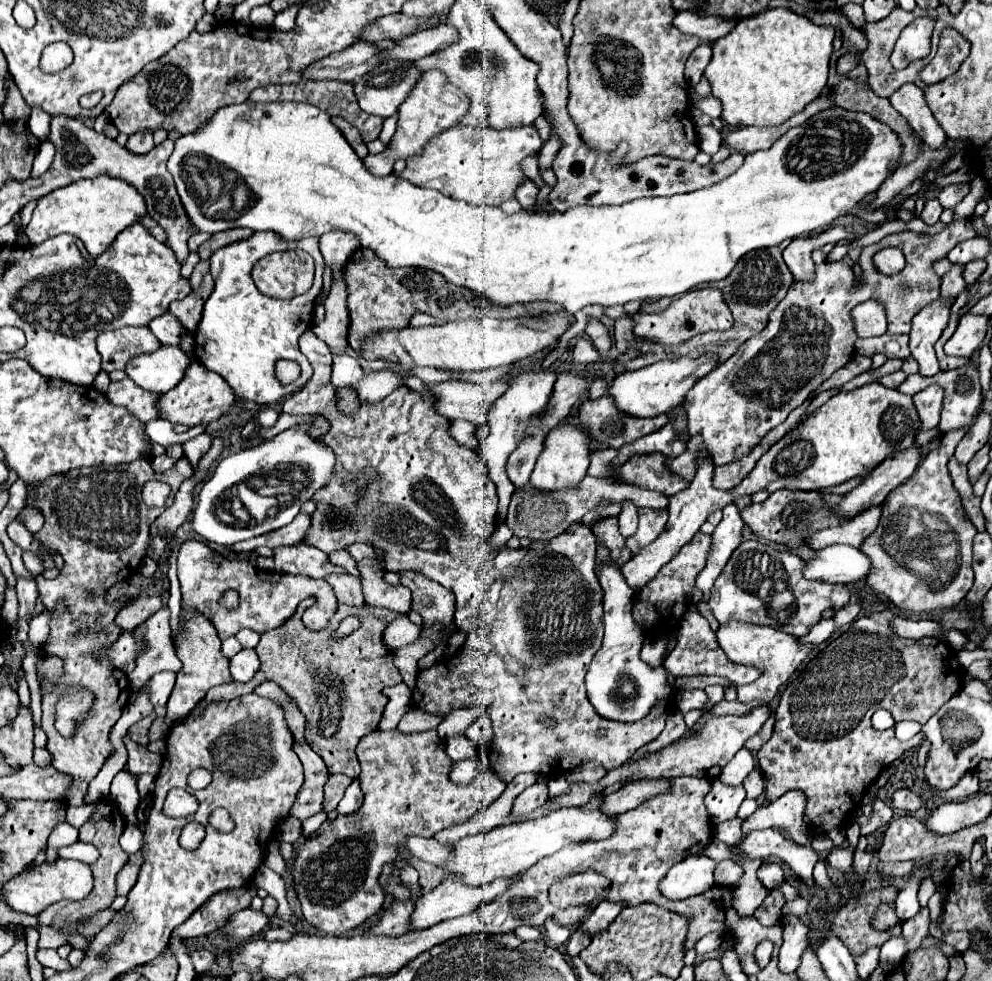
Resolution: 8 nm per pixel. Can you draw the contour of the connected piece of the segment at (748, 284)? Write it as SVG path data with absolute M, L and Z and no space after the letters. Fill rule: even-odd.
M779 244L779 246L773 246L773 248L763 248L763 250L757 250L757 252L749 252L737 262L737 268L733 268L733 272L725 280L719 280L719 282L711 284L713 288L723 292L725 302L727 302L727 306L733 314L733 320L735 320L733 328L729 328L725 332L701 334L701 336L695 336L693 340L681 344L679 348L665 348L663 344L657 344L657 342L635 340L635 336L631 332L631 326L633 326L631 318L617 320L615 322L615 346L617 346L617 350L621 354L627 348L635 348L639 352L637 358L623 364L625 370L639 370L639 368L651 366L659 360L673 360L673 358L681 358L681 356L699 358L701 354L715 354L721 364L725 360L729 360L739 350L739 346L743 342L747 342L749 338L753 338L755 334L759 334L767 326L767 318L769 318L771 310L777 308L777 304L785 298L785 294L789 290L789 284L793 284L793 274L789 272L789 268L785 266L785 262L781 258L783 248L785 248L785 244Z

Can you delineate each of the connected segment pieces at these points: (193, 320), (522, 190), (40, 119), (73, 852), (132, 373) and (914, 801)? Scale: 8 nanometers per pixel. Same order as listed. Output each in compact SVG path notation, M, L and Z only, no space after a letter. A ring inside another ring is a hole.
M207 274L203 278L201 286L193 294L185 296L183 300L175 300L169 306L169 312L175 314L181 320L181 324L185 324L185 328L189 328L191 332L195 332L197 326L199 326L199 322L201 322L201 316L203 316L203 304L211 296L213 288L215 288L215 282L213 282L211 274Z
M525 178L525 180L521 182L521 186L517 186L517 190L515 190L515 198L517 198L517 202L519 202L525 210L533 210L537 192L539 192L537 184L535 184L533 180L527 180L527 178Z
M33 106L27 124L29 124L31 132L33 132L39 140L47 140L47 134L49 134L49 120L51 120L51 116L49 116L47 112L43 112L41 108Z
M75 842L71 846L65 846L65 848L59 848L59 858L65 858L65 860L79 860L79 862L85 862L85 864L93 864L99 856L97 848L93 848L91 844L83 844L83 842Z
M161 346L159 350L143 356L135 356L127 362L125 374L131 378L139 388L147 392L169 392L177 380L185 374L185 368L193 360L177 346Z
M897 790L895 794L893 794L893 806L897 808L897 810L905 810L905 812L917 812L919 808L923 808L925 806L925 802L921 800L921 796L917 796L915 792L911 792L911 790Z

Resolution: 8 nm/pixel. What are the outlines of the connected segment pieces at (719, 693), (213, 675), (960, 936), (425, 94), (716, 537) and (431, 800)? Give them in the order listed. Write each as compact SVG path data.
M719 685L708 686L705 692L709 699L708 705L705 708L707 711L724 698L724 689Z
M187 616L187 622L181 618L181 634L179 640L175 640L177 656L183 662L181 672L177 674L175 688L171 692L171 698L167 702L167 716L165 722L171 726L173 722L185 720L187 714L195 708L195 704L201 700L201 696L207 694L209 688L219 684L233 682L229 672L229 660L221 652L221 640L217 638L217 632L213 624L209 624L203 616Z
M945 932L945 942L955 946L959 952L965 952L971 948L971 932Z
M425 70L421 74L421 78L415 82L415 86L411 88L409 96L405 98L405 104L401 104L399 108L399 122L397 122L397 132L393 136L391 146L375 156L367 156L363 160L365 168L373 174L373 176L389 176L393 172L393 162L397 158L409 158L415 156L417 152L421 152L421 148L437 134L443 132L449 126L459 124L459 118L467 112L469 108L469 100L465 98L465 94L461 94L457 88L453 88L447 82L447 76L441 70Z
M727 504L723 508L723 520L713 532L713 548L709 554L709 566L697 576L695 586L703 592L703 600L709 600L709 590L711 590L713 582L725 568L733 550L741 544L743 526L745 526L745 522L741 520L739 508L735 504Z
M395 728L395 730L375 730L369 736L361 738L361 742L355 748L355 754L361 764L359 784L365 794L363 808L359 808L359 812L353 816L337 816L331 822L331 830L325 830L315 838L305 840L295 850L291 866L295 892L303 906L305 920L323 934L333 936L345 934L381 910L385 894L379 886L379 874L383 866L387 862L393 862L395 856L399 854L401 840L405 840L407 836L431 838L435 832L443 828L463 824L503 794L507 784L493 772L489 764L469 786L451 782L449 775L454 762L445 754L445 741L437 736L436 729L425 732L425 734L423 732L402 734Z

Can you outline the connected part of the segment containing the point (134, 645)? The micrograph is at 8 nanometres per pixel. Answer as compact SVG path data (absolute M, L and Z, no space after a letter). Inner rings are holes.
M125 632L109 650L105 650L105 654L109 658L113 658L117 668L121 668L123 672L129 674L135 668L135 658L145 648L147 648L147 644L143 642L143 638L137 638L133 632Z

